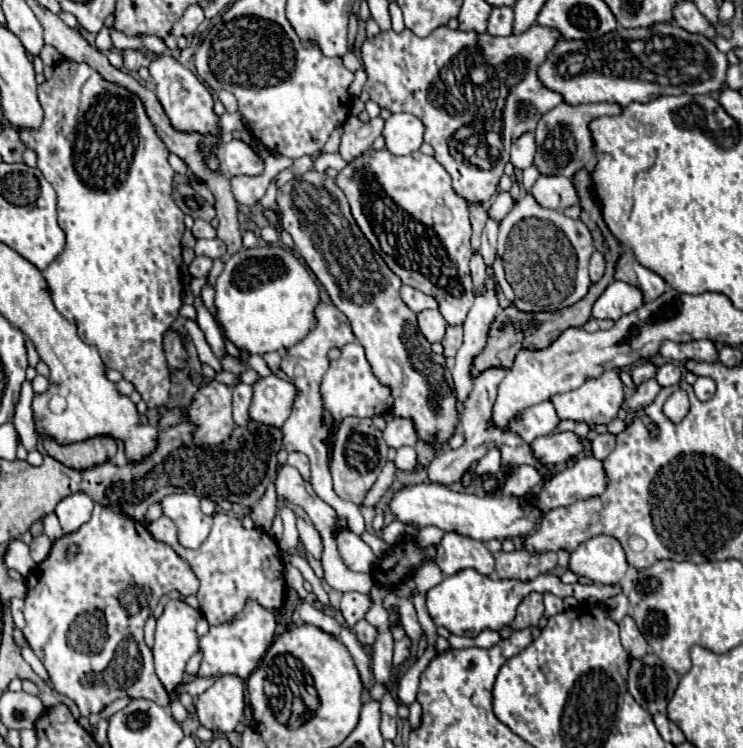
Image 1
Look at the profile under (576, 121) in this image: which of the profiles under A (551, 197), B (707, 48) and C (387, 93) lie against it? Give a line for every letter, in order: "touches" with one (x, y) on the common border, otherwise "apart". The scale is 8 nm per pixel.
A: touches (557, 173)
B: touches (593, 102)
C: touches (545, 113)

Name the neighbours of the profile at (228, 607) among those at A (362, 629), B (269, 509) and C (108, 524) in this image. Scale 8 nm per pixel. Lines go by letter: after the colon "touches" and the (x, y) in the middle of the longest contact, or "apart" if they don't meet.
A: apart
B: touches (261, 529)
C: touches (177, 555)

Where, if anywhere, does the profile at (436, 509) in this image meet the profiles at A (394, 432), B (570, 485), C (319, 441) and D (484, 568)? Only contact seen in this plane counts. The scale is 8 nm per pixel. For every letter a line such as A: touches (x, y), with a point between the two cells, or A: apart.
A: apart
B: touches (537, 508)
C: apart
D: touches (466, 536)

